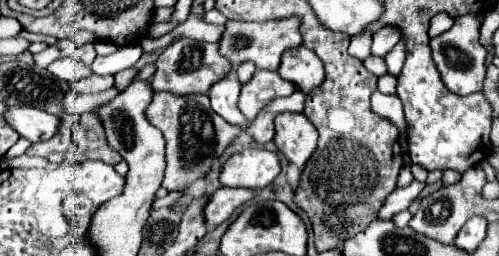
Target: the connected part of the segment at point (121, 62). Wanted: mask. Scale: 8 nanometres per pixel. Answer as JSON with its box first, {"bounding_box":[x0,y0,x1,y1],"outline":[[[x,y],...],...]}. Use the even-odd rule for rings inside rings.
{"bounding_box":[91,44,143,76],"outline":[[[139,44],[133,46],[123,46],[121,50],[109,54],[109,56],[97,56],[95,62],[91,64],[91,70],[99,76],[107,76],[107,74],[117,74],[125,68],[131,68],[137,64],[137,60],[141,58],[143,50]]]}

